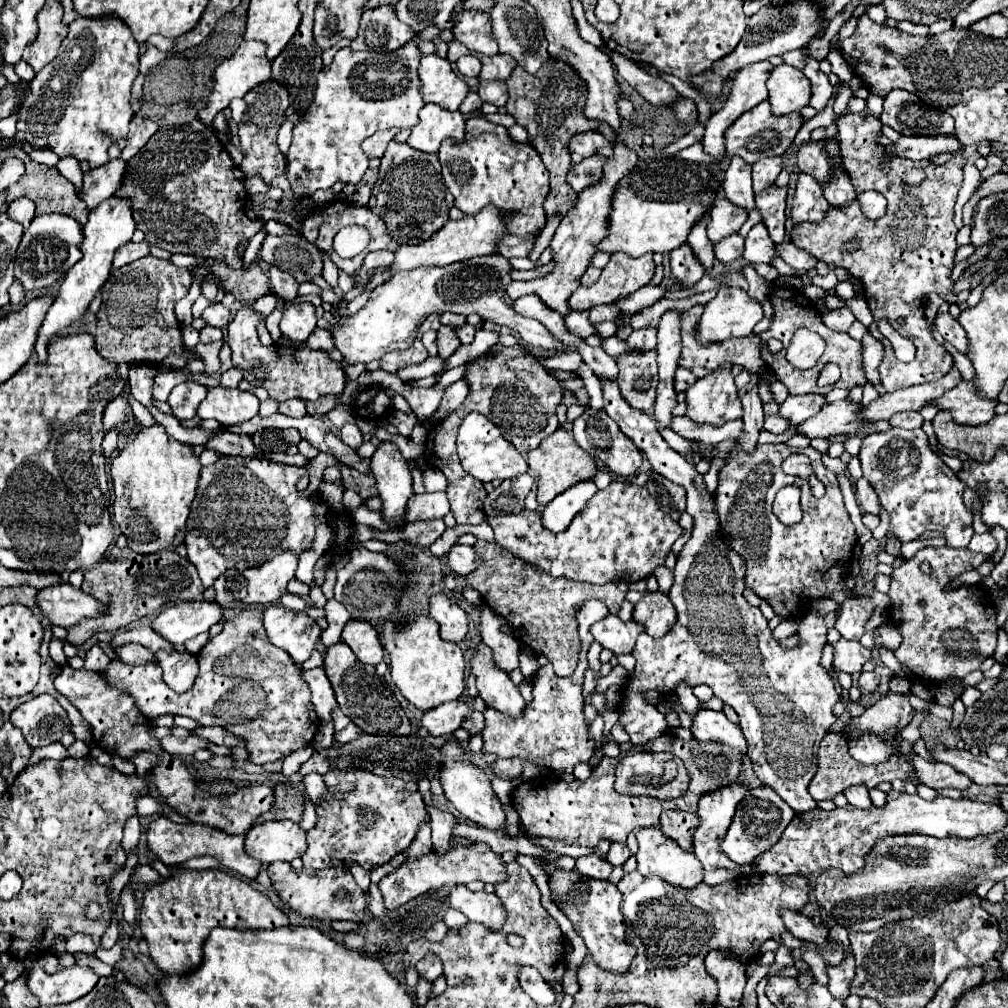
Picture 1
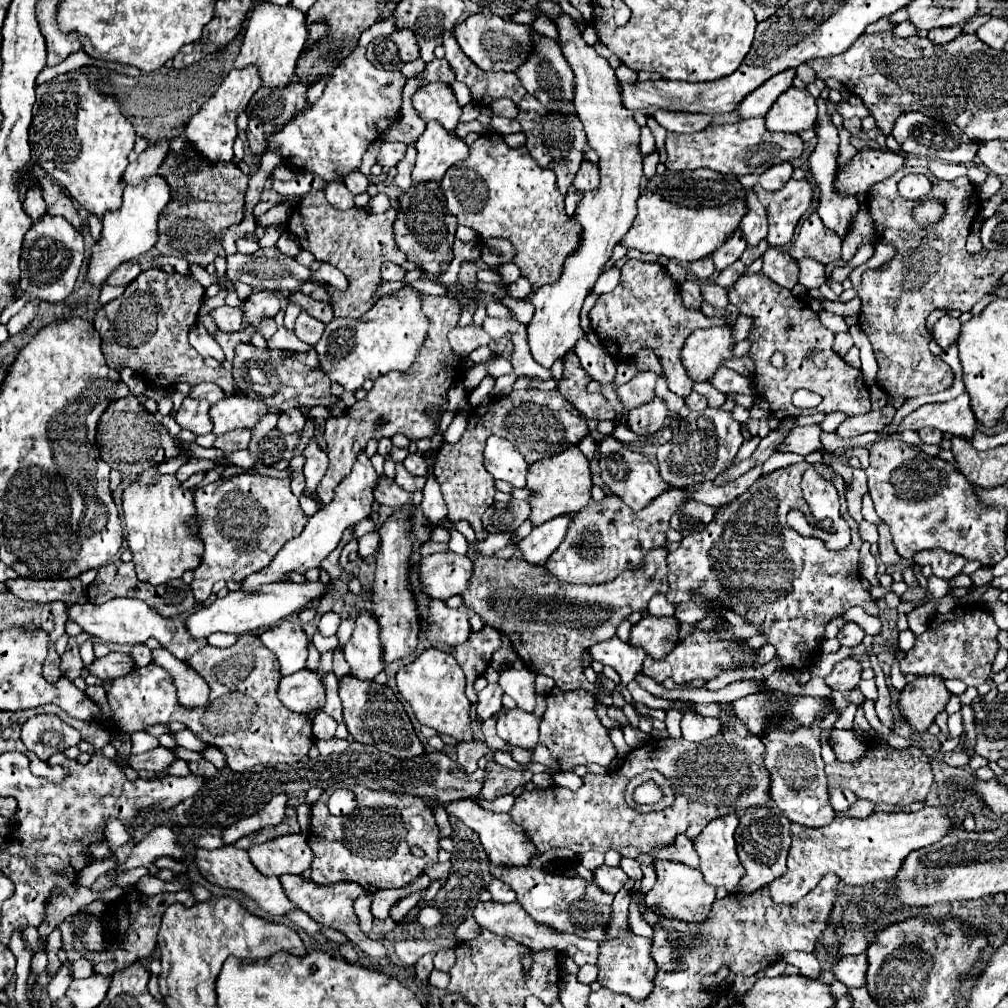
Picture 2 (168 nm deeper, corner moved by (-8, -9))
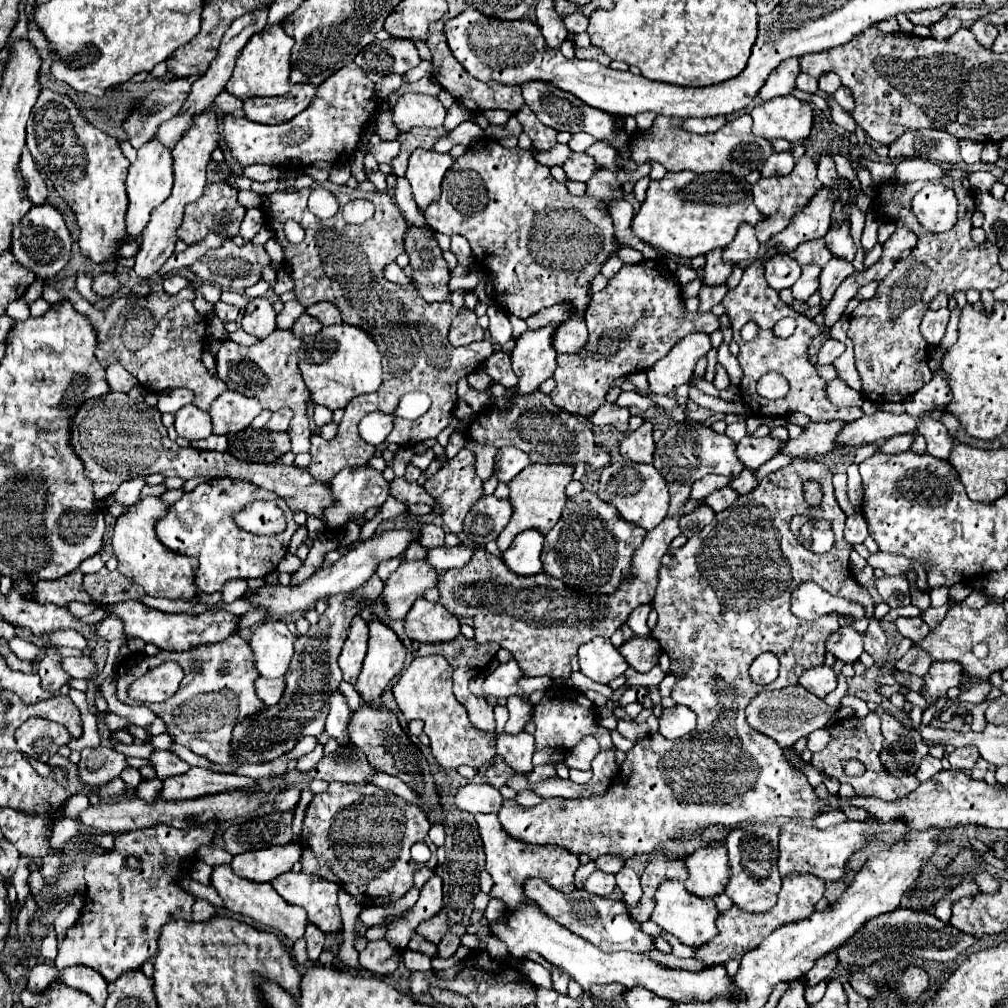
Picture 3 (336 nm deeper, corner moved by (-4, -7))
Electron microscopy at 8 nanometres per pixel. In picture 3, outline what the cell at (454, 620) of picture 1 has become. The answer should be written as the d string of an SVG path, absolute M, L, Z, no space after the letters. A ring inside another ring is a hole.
M417 599L405 615L405 633L419 643L445 643L461 633L461 623L441 603Z

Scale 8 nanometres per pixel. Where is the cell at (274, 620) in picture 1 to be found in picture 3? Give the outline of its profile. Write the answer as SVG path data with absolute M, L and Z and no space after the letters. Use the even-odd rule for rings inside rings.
M267 619L255 627L249 645L255 653L259 675L265 679L277 679L289 669L295 635L291 635L283 621Z

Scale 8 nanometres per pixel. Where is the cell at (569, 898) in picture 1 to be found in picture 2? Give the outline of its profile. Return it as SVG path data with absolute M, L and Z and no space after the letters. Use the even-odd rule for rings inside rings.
M621 889L615 895L613 901L613 925L609 925L609 941L601 943L601 965L599 965L599 985L613 991L623 993L631 997L633 1001L643 1001L653 991L655 985L655 973L657 965L651 957L651 939L637 937L631 931L627 931L627 917L629 917L629 901L631 893L629 889Z

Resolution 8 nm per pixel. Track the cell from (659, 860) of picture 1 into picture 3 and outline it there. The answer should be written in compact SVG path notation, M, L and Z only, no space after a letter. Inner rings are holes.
M667 879L657 889L651 921L655 921L661 929L673 933L681 943L699 947L717 935L717 927L715 927L717 915L719 915L719 911L715 907L713 899L701 899L697 895L689 895L689 891L685 891L685 885L679 879Z

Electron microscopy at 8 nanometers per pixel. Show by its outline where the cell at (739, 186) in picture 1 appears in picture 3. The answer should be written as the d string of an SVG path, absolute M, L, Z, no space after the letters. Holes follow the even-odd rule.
M745 223L739 227L735 241L725 249L723 259L729 263L741 263L747 259L757 259L757 253L759 253L759 241L755 227L749 227L749 223Z

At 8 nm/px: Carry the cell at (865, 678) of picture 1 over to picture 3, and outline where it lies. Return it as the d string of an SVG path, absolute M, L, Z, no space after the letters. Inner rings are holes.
M885 709L875 711L881 719L881 731L885 737L885 749L881 753L881 761L889 771L907 771L913 773L919 769L921 759L929 753L929 745L915 731L903 727L891 713Z

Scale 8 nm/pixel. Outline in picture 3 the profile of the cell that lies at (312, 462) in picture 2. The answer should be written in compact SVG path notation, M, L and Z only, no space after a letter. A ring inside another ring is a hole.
M276 329L253 347L239 345L235 341L223 341L217 353L217 375L229 385L231 391L239 391L235 387L241 385L243 387L241 395L257 397L263 409L277 411L277 407L289 407L294 417L287 433L291 435L291 451L299 455L309 453L309 437L313 435L307 417L307 405L311 403L311 399L307 387L303 385L305 381L301 379L301 371L297 369L297 347L301 345L301 341L297 341L291 331L291 329ZM247 391L259 391L259 393L247 393Z

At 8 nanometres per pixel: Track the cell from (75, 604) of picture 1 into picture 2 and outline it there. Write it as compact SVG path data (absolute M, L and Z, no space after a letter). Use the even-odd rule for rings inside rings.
M115 597L103 605L85 603L85 605L71 605L69 617L81 625L81 629L93 639L103 643L145 643L149 637L157 639L167 651L171 651L177 659L185 661L193 653L197 653L201 647L207 645L207 639L193 639L185 627L185 621L181 617L167 619L161 617L157 611L149 609L141 599L129 599L129 597Z

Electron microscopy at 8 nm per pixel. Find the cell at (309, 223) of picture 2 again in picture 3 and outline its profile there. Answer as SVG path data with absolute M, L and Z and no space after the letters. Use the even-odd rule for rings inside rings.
M325 181L325 183L313 183L313 187L309 187L309 189L301 189L301 191L293 191L293 193L285 193L285 191L275 191L275 193L271 193L271 195L265 195L263 197L263 211L265 211L265 215L267 215L267 219L269 219L269 227L273 227L273 231L275 231L275 237L277 237L277 241L285 247L285 261L291 265L291 275L293 275L293 279L295 279L295 293L297 293L297 299L299 299L299 303L303 305L303 307L309 307L309 305L313 305L313 303L319 303L319 301L329 301L329 303L333 303L339 311L341 311L341 315L343 315L343 323L349 323L349 325L357 325L357 327L361 327L361 329L365 329L373 339L375 339L375 343L379 345L379 351L383 353L383 383L381 383L381 387L375 391L375 393L367 393L367 395L361 395L359 397L359 401L351 401L347 407L345 407L345 415L343 415L343 419L341 419L341 423L339 423L339 429L337 429L337 435L333 437L333 439L329 439L329 441L325 441L321 435L313 435L311 437L311 465L309 465L309 473L311 473L311 477L315 479L315 481L319 481L319 483L329 483L329 479L333 477L333 475L337 475L341 469L345 469L345 467L357 467L357 465L365 465L371 457L373 457L373 451L383 451L389 443L397 443L397 445L415 445L415 443L421 443L421 441L425 441L425 439L435 439L445 427L447 427L447 423L449 423L449 419L451 419L451 415L453 415L453 405L455 405L455 385L457 385L457 381L461 379L461 377L467 377L473 369L477 369L491 353L493 353L493 345L489 343L489 341L477 341L477 343L471 343L469 347L451 347L449 345L449 341L447 341L447 333L449 333L449 325L451 325L451 321L455 319L455 315L457 315L457 311L463 307L463 297L465 297L465 291L461 291L461 289L457 289L457 291L453 291L451 293L451 297L449 297L449 301L445 301L445 303L427 303L425 299L421 299L421 295L413 289L413 287L407 287L407 285L395 285L395 283L389 283L385 277L383 277L383 267L387 265L387 263L393 263L405 249L403 249L403 233L405 233L405 229L407 229L407 221L405 221L405 217L403 217L403 213L399 211L399 207L395 205L395 201L387 195L387 193L377 193L377 191L373 191L373 193L365 193L365 191L359 191L359 189L349 189L347 185L335 185L335 183L329 183L329 181ZM317 187L323 187L323 189L329 189L335 197L337 197L337 201L341 203L341 207L345 205L345 203L349 203L349 201L353 201L353 199L367 199L367 201L371 201L373 205L375 205L375 215L369 219L369 221L365 221L365 223L361 223L361 225L349 225L349 223L345 223L343 221L343 217L341 217L341 211L337 211L331 219L319 219L317 215L313 215L311 211L309 211L309 207L307 207L307 197L309 197L309 191L311 189L317 189ZM287 219L293 219L293 221L297 221L303 229L305 229L305 239L303 239L303 243L299 243L299 245L295 245L295 243L291 243L291 241L287 241L287 237L285 237L285 231L283 231L283 225L285 225L285 221ZM409 391L425 391L429 397L431 397L431 409L427 411L427 415L425 417L419 417L417 421L409 421L409 419L399 419L399 417L395 417L395 427L393 427L393 431L391 431L391 435L385 439L385 443L381 443L379 447L373 447L373 445L369 445L369 443L365 443L363 439L361 439L361 435L359 435L359 431L357 431L357 425L359 425L359 421L369 413L369 411L375 411L375 409L379 409L379 411L387 411L387 413L393 413L395 409L397 409L397 405L399 405L399 399L405 395L405 393L409 393Z

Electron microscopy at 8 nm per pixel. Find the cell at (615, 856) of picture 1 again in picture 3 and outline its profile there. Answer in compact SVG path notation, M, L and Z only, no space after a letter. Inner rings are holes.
M623 867L617 875L617 885L625 895L625 903L631 907L641 899L641 885L639 885L639 875L631 867Z

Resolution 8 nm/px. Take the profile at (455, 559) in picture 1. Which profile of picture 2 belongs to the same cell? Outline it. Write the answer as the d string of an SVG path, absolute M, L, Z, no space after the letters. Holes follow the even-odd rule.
M451 551L419 557L419 583L421 591L429 599L449 599L453 595L461 595L461 589L469 585L469 573L473 571L473 563L465 555L457 555Z

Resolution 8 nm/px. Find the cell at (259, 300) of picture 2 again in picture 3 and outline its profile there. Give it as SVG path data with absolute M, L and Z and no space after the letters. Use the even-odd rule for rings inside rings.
M257 297L247 303L247 309L241 319L241 327L245 333L265 339L275 331L275 311L267 297Z

